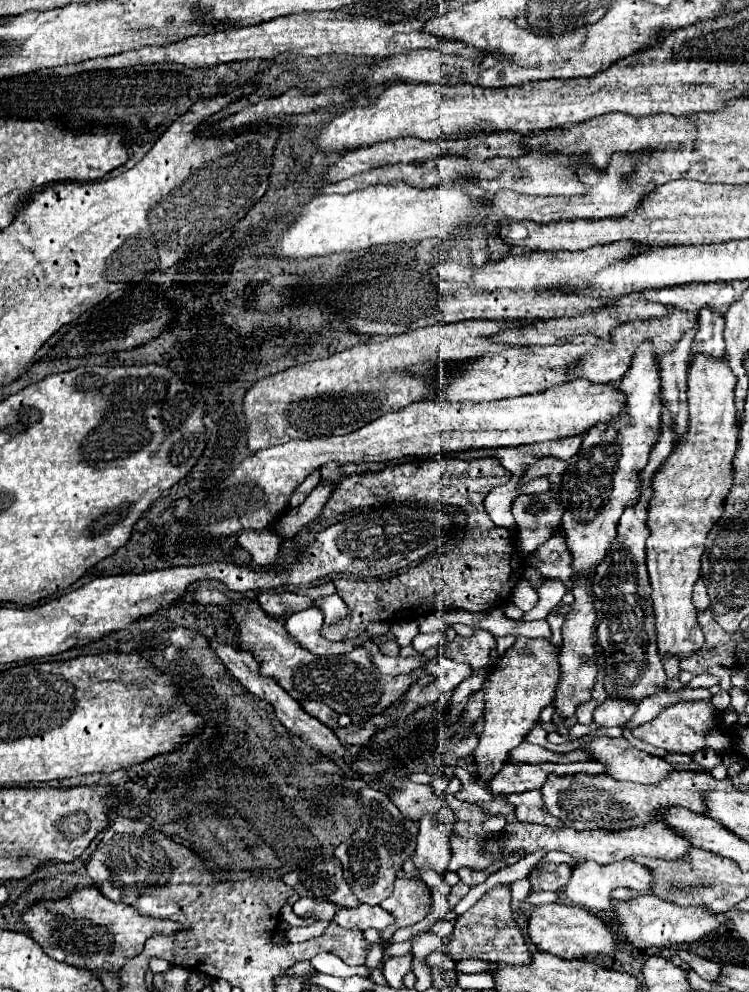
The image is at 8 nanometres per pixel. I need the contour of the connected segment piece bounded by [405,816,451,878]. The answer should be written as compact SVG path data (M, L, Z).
M425 816L419 822L419 836L417 836L417 850L413 856L415 870L405 872L405 878L419 878L421 866L431 866L437 874L447 872L447 864L451 858L449 848L449 832L443 824Z

